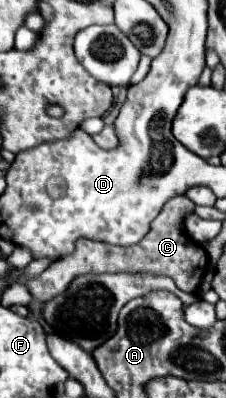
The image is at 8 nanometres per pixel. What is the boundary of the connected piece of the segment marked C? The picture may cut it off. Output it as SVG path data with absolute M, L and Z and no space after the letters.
M185 196L171 198L159 216L153 220L151 230L147 236L133 244L133 246L113 246L107 242L95 242L95 240L79 240L77 248L71 256L53 262L41 276L33 278L27 288L37 304L49 302L57 294L63 294L67 286L83 274L117 274L117 272L131 272L131 274L159 274L169 276L175 280L177 288L183 288L185 292L197 294L201 280L207 272L207 252L197 242L191 242L187 232L183 230L183 222L187 214L193 212L193 204Z

